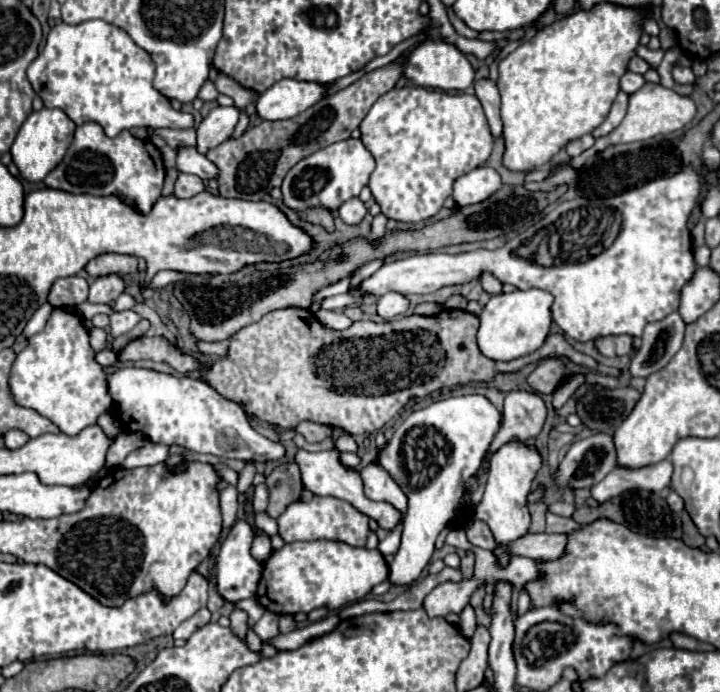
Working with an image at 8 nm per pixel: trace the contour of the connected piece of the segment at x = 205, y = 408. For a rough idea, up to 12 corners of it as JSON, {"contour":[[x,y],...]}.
{"contour":[[154,369],[108,377],[126,431],[242,461],[284,447],[208,383]]}

